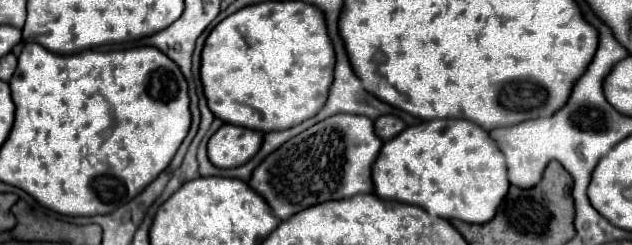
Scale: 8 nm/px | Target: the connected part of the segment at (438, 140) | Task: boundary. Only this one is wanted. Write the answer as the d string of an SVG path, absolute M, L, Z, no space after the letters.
M437 119L423 121L419 125L407 127L399 137L385 141L377 161L373 163L373 183L375 195L381 199L395 199L401 203L411 203L427 209L445 219L461 219L469 223L487 223L495 217L495 209L509 191L507 165L503 165L503 153L495 149L489 133L467 119Z

